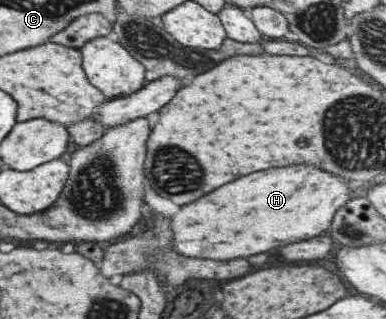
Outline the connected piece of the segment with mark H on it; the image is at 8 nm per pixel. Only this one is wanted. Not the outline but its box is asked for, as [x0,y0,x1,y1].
[169,165,352,261]

